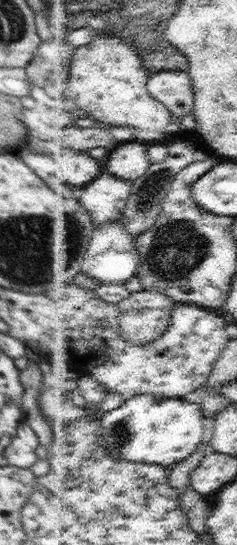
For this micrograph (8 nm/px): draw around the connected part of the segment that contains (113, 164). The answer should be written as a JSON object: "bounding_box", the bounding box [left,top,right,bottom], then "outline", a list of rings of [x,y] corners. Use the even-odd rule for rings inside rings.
{"bounding_box":[105,140,152,182],"outline":[[[133,140],[121,144],[108,154],[105,160],[106,170],[125,180],[135,182],[138,178],[148,174],[152,163],[149,157],[151,143]]]}

